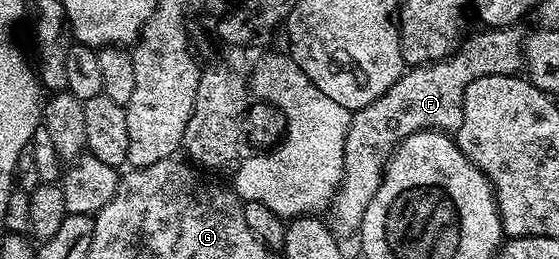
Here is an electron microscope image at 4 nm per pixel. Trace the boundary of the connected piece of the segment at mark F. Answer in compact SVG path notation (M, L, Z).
M516 25L499 26L496 28L482 29L482 34L466 37L462 47L449 58L438 62L428 62L426 66L415 66L406 69L401 79L383 96L379 96L371 104L367 104L361 110L352 111L349 127L347 128L347 140L345 141L345 155L343 156L343 172L341 189L338 190L331 206L333 212L332 221L342 226L345 230L360 231L361 221L367 212L367 204L371 196L379 188L381 178L385 174L385 167L389 159L393 157L397 147L403 140L407 140L412 134L418 134L420 130L439 130L442 132L456 132L463 124L463 96L467 88L475 80L492 74L516 75L523 66L523 34L517 31Z

